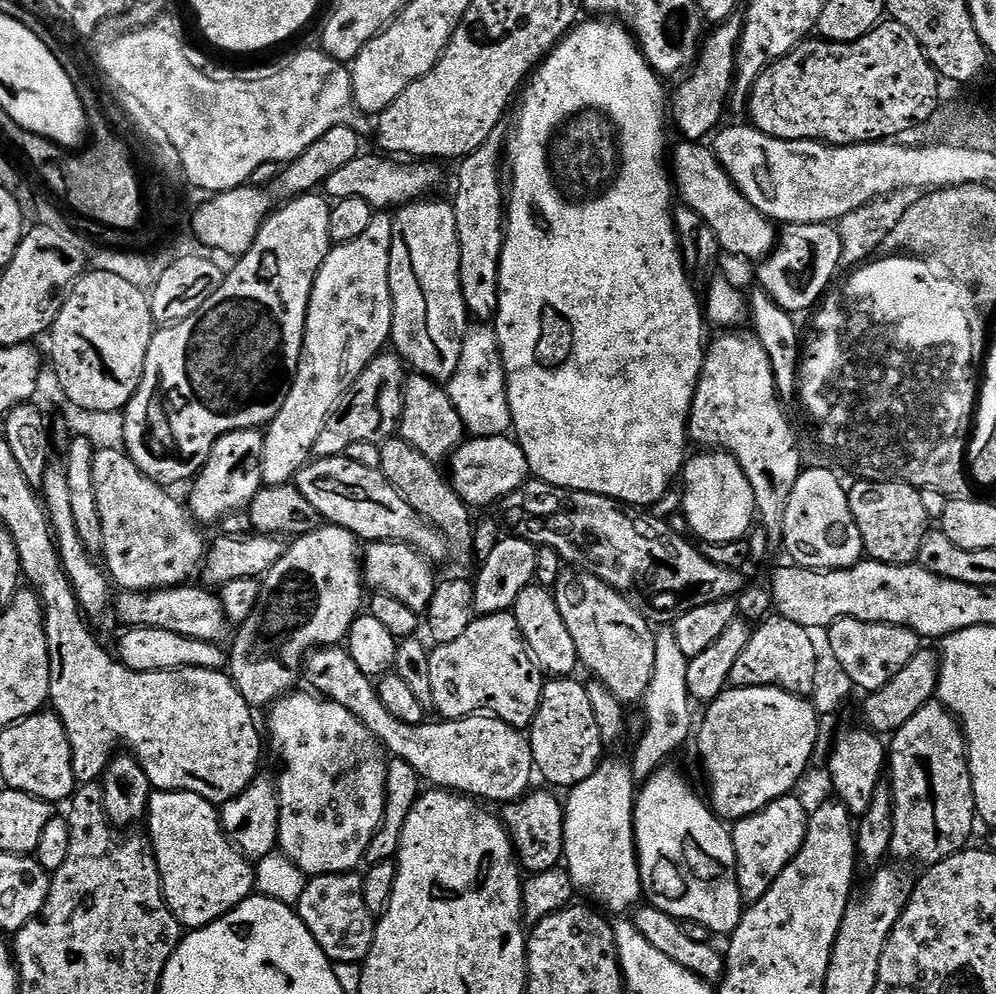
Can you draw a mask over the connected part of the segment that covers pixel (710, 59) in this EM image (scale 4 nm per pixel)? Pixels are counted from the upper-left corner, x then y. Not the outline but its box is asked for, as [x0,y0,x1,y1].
[670,18,741,141]

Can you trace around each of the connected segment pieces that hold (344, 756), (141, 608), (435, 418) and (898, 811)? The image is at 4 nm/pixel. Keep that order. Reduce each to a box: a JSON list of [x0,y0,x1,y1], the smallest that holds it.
[[266,690,390,878],[114,582,230,641],[398,374,466,462],[886,698,978,866]]

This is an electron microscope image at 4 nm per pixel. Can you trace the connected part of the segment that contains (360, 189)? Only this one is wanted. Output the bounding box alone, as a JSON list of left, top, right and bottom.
[322,154,444,210]

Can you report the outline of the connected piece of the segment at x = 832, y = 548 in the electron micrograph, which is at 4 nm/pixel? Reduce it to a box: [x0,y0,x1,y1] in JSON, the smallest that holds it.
[782,467,865,570]

